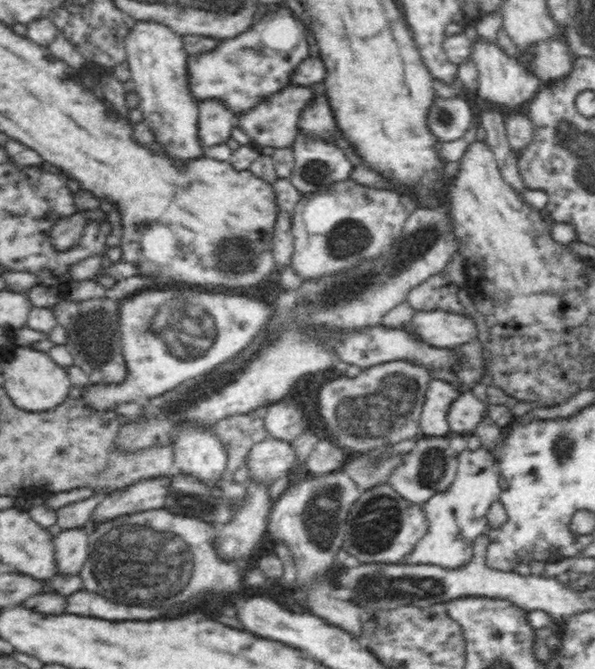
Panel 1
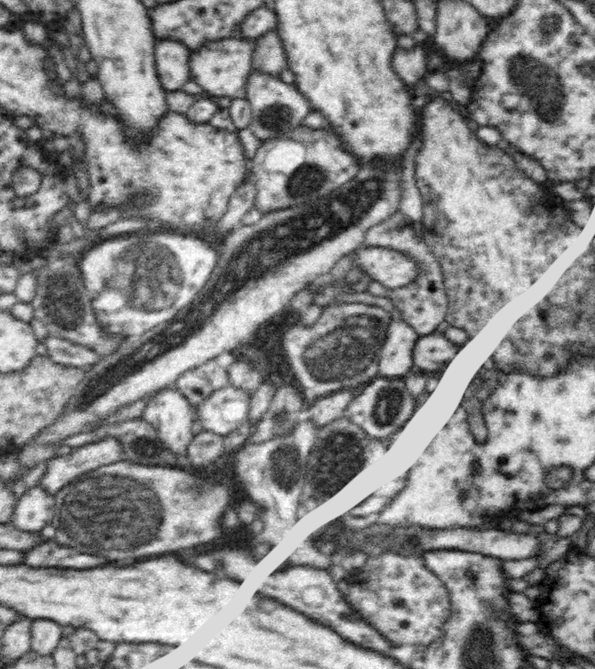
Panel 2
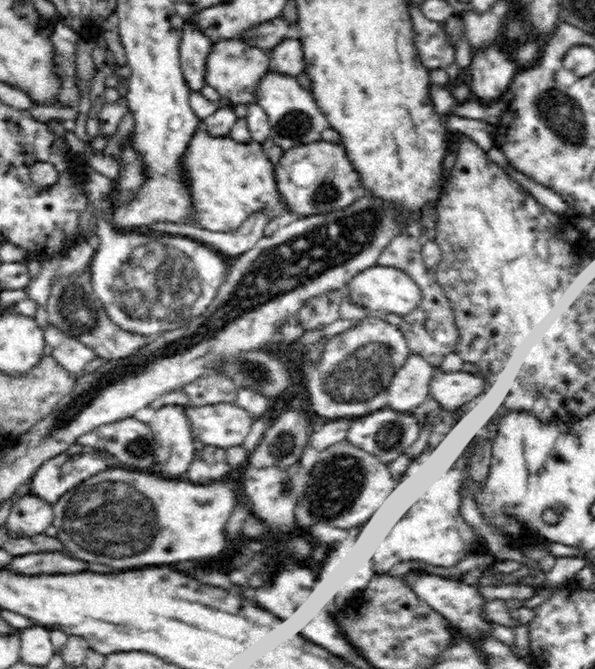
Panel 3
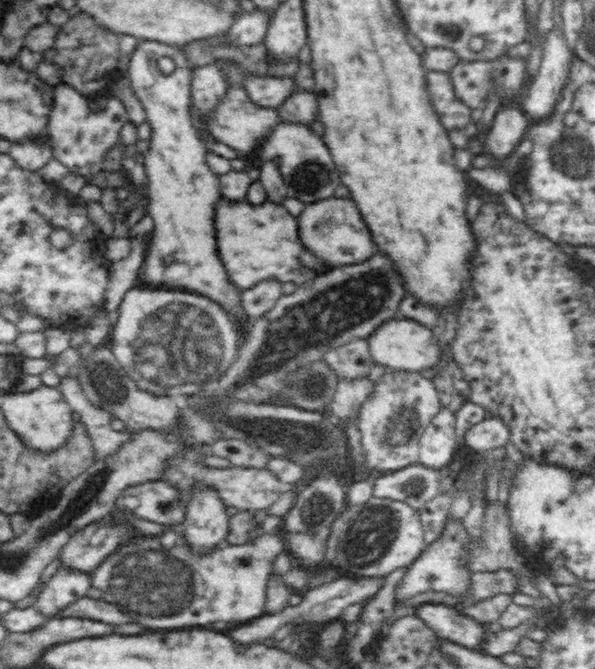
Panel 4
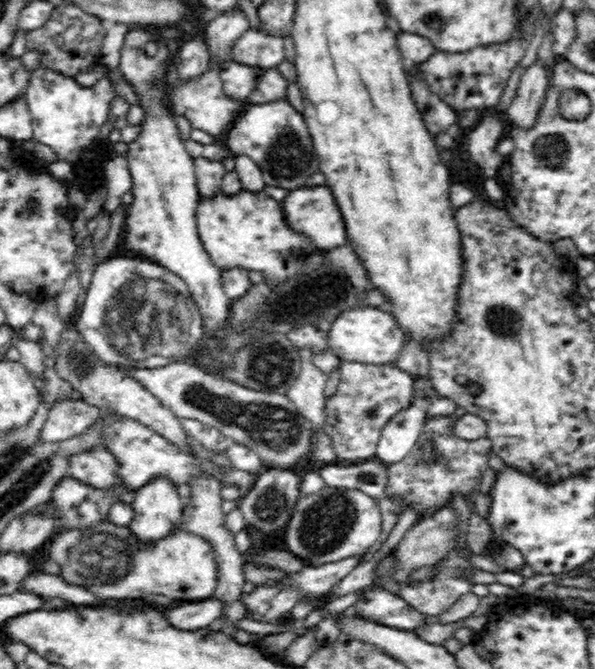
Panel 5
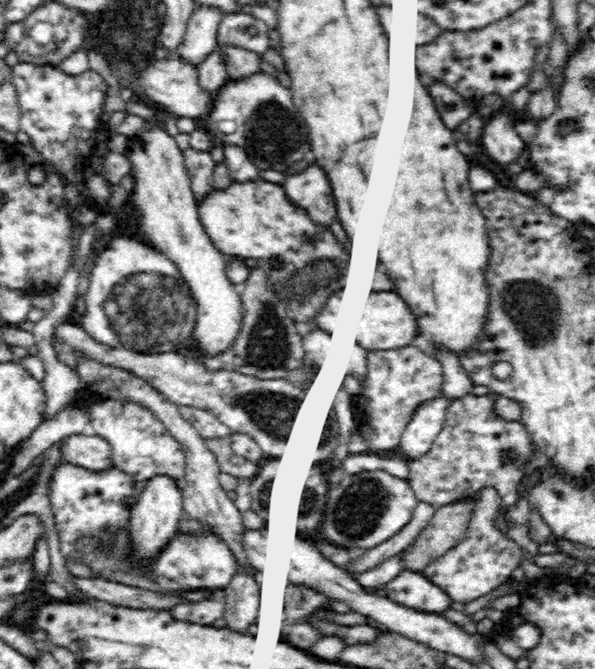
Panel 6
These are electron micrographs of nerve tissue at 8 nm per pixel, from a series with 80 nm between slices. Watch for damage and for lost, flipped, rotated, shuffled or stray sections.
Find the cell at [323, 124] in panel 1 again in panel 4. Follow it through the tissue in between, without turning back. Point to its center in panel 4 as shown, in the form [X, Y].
[302, 107]

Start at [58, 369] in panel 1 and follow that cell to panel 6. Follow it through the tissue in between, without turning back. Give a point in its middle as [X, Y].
[11, 403]

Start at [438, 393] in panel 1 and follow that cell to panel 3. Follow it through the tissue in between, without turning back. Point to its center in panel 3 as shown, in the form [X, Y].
[413, 384]

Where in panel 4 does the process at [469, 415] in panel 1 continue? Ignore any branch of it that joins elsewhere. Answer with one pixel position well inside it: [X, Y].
[492, 433]

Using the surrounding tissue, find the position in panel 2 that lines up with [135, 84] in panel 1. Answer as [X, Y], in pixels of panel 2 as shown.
[85, 27]

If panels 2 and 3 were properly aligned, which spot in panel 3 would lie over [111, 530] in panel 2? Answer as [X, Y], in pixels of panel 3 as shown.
[108, 533]

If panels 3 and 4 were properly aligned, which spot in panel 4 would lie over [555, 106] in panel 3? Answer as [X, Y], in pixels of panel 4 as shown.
[567, 148]

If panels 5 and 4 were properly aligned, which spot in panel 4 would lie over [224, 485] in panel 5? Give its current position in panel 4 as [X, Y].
[269, 508]

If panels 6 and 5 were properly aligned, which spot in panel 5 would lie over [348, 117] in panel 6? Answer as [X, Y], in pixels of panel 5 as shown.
[358, 140]

